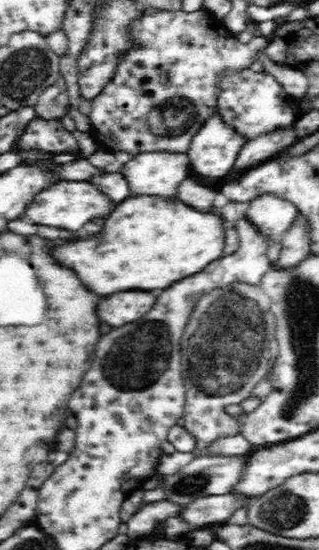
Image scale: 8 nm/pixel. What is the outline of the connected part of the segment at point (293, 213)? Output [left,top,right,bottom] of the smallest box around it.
[239,191,302,246]

